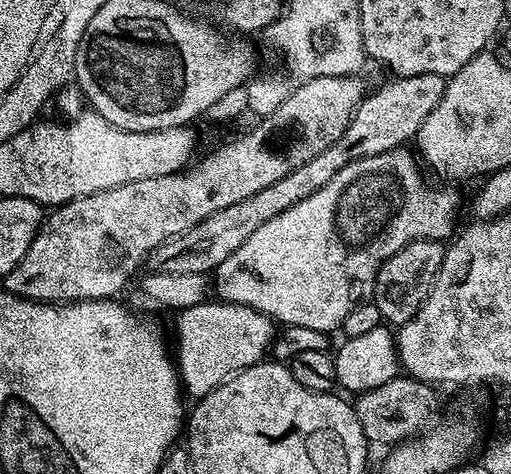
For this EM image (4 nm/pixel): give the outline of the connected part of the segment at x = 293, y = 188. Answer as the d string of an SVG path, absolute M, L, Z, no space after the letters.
M408 75L389 79L378 90L367 92L362 102L356 107L344 135L328 147L328 151L320 151L316 159L308 159L300 167L293 169L284 179L276 179L272 187L264 187L264 191L256 191L256 195L248 195L248 199L240 199L240 203L232 203L232 207L224 207L224 211L216 211L204 219L204 223L196 223L184 235L176 235L160 247L156 247L146 256L144 265L151 273L200 273L213 274L268 219L276 219L288 207L300 203L300 199L308 199L308 195L320 191L336 171L348 167L356 159L364 159L368 155L378 155L384 151L403 148L417 138L420 127L428 115L432 115L432 107L440 103L440 95L444 95L447 78L440 75Z

